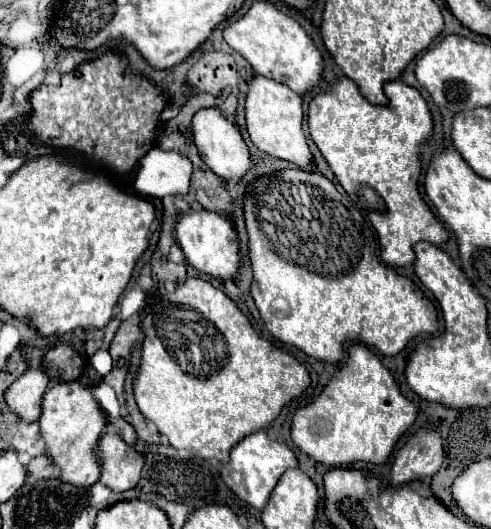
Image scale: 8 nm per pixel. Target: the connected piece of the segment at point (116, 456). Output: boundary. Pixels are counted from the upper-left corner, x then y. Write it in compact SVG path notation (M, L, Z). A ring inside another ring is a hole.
M105 433L97 451L103 465L99 479L103 485L121 493L133 489L139 483L145 459L137 447L127 445L117 433Z

